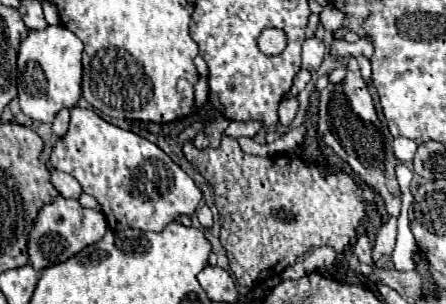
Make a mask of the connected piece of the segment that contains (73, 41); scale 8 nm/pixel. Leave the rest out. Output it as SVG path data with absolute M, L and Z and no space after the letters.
M47 26L39 32L29 32L19 48L19 104L25 116L51 124L59 110L77 106L81 98L81 52L83 42L65 26Z

